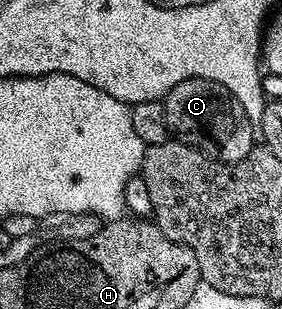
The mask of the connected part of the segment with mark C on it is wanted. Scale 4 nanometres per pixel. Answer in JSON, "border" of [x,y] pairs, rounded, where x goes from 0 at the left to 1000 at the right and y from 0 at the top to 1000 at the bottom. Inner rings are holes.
{"border":[[[663,256],[617,275],[574,330],[589,353],[589,405],[599,427],[727,424],[780,485],[777,524],[840,528],[901,482],[901,388],[872,379],[858,340],[844,340],[837,317],[787,275],[741,256]]]}

